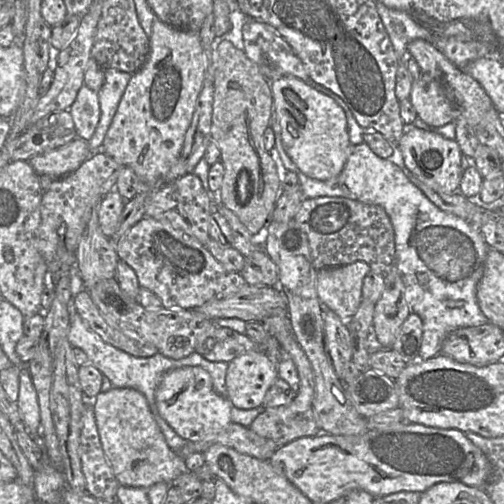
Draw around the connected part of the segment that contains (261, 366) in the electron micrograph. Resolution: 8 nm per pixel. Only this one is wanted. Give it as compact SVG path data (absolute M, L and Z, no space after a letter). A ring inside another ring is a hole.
M263 350L244 353L228 363L228 400L239 409L262 407L266 392L278 377L276 361Z

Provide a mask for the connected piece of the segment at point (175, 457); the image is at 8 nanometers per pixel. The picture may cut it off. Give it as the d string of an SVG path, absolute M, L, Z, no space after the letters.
M116 387L100 392L93 399L93 411L103 451L120 485L148 489L159 482L170 484L187 471L183 458L168 446L141 392Z

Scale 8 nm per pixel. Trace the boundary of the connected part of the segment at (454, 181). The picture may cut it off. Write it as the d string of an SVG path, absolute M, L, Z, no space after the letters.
M405 124L405 131L397 146L404 167L430 188L447 194L460 193L463 175L462 152L455 140Z

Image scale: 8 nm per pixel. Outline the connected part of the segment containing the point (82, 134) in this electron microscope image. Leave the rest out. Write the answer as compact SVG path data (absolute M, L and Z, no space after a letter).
M83 85L69 108L78 137L90 141L101 117L97 92Z

